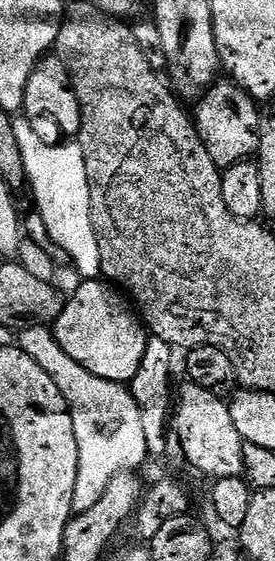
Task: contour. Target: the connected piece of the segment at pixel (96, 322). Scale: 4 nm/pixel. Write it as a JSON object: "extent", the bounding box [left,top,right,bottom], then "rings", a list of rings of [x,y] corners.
{"extent":[52,281,147,384],"rings":[[[82,281],[68,299],[66,308],[59,313],[58,320],[52,323],[58,348],[73,366],[86,374],[95,375],[106,383],[129,384],[141,365],[147,343],[147,336],[135,316],[117,311],[98,281]]]}

